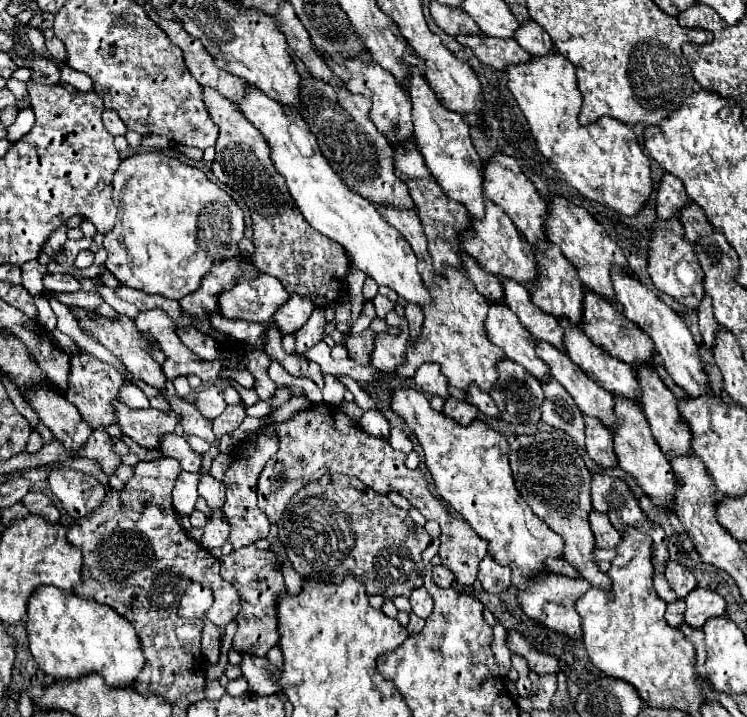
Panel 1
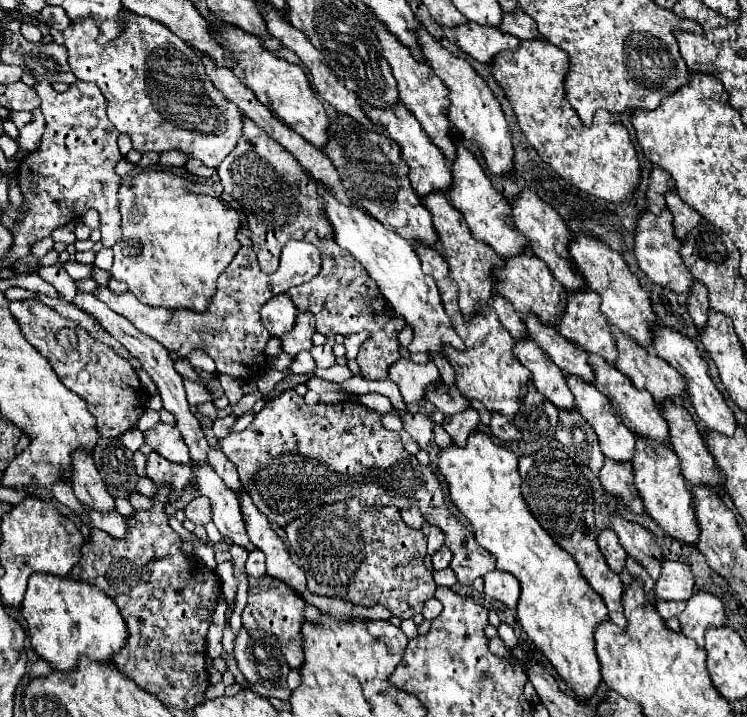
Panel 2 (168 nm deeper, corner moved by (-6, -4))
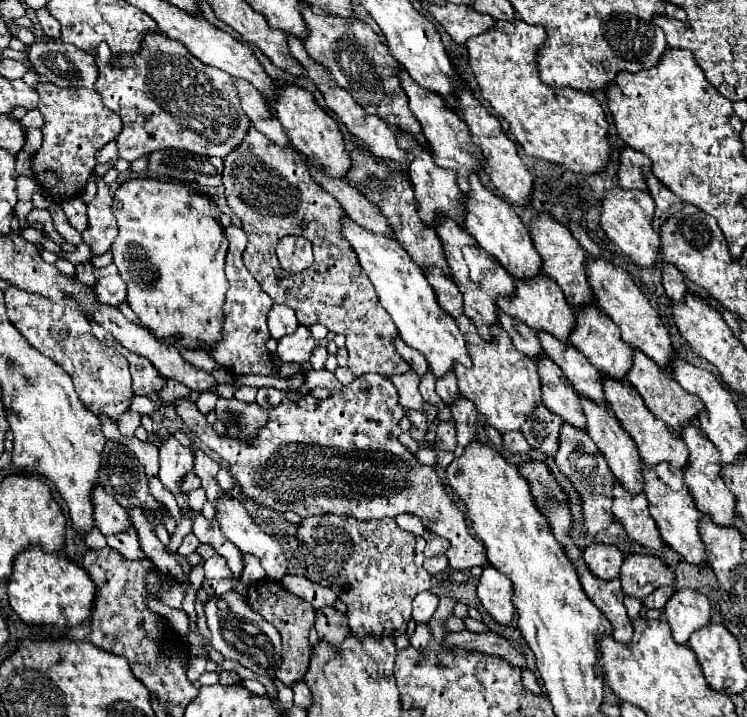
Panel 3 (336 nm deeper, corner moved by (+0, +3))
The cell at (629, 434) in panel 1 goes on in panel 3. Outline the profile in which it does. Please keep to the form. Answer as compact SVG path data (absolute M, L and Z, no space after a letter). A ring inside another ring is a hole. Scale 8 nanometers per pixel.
M658 463L652 467L642 465L642 477L644 477L644 495L648 497L650 513L658 525L664 543L668 543L674 551L678 551L688 563L702 565L704 543L698 535L698 519L702 517L702 513L696 509L696 503L688 493L688 487L684 483L684 471L682 469L672 471L668 463Z

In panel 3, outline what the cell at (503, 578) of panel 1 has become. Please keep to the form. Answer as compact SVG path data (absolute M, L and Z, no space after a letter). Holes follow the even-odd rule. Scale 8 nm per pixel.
M486 565L480 575L480 583L476 591L482 605L496 621L510 623L514 613L514 605L512 605L514 591L512 591L512 581L504 573L494 571L490 565Z

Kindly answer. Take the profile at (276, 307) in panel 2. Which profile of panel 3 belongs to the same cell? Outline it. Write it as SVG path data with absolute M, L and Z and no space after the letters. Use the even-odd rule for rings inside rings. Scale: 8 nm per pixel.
M278 303L272 305L272 309L268 313L268 329L274 339L294 333L296 327L298 327L298 319L296 319L294 309L290 309L286 305L278 305Z

